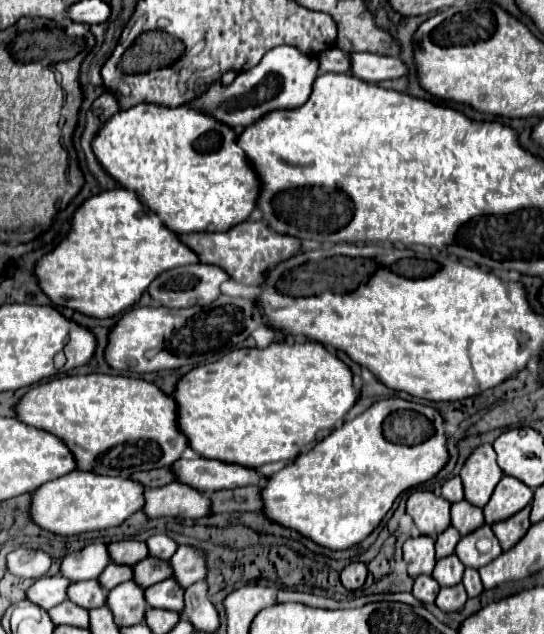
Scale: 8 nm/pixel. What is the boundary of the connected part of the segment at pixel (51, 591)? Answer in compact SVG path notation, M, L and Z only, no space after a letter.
M50 576L50 578L40 578L36 580L30 588L28 588L28 594L26 598L34 604L38 604L40 608L44 610L50 610L52 606L60 604L66 600L66 594L68 594L68 586L72 582L64 576Z

